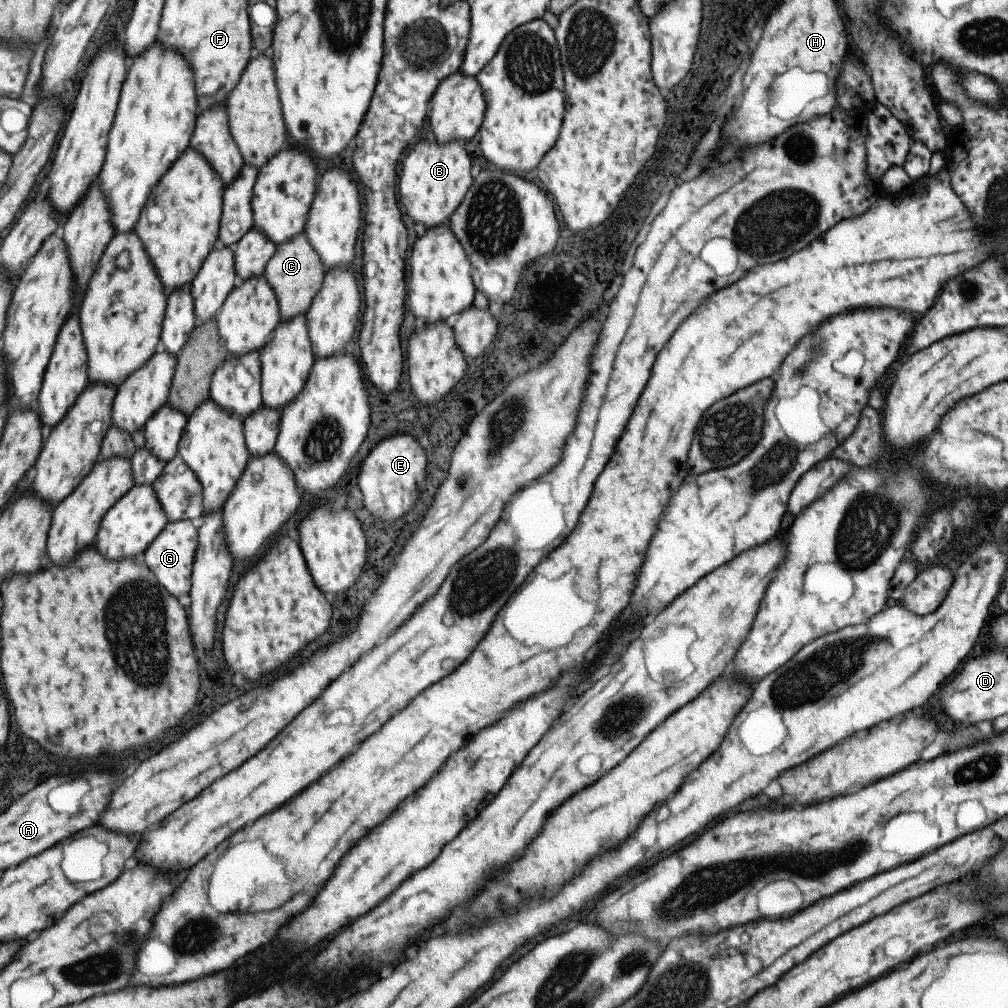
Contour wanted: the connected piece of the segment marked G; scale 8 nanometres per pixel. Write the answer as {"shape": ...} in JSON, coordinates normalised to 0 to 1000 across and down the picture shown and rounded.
{"shape":[[[188,515],[167,518],[141,548],[143,559],[170,590],[187,589],[188,569],[195,542],[195,519]]]}

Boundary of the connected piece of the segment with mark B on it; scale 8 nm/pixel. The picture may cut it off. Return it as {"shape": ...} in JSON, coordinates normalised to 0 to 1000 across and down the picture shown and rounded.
{"shape":[[[416,139],[408,150],[401,155],[393,183],[394,197],[411,220],[418,220],[424,225],[434,225],[453,206],[463,187],[467,185],[465,173],[467,159],[460,148],[460,143],[447,140],[436,143],[430,139]]]}

